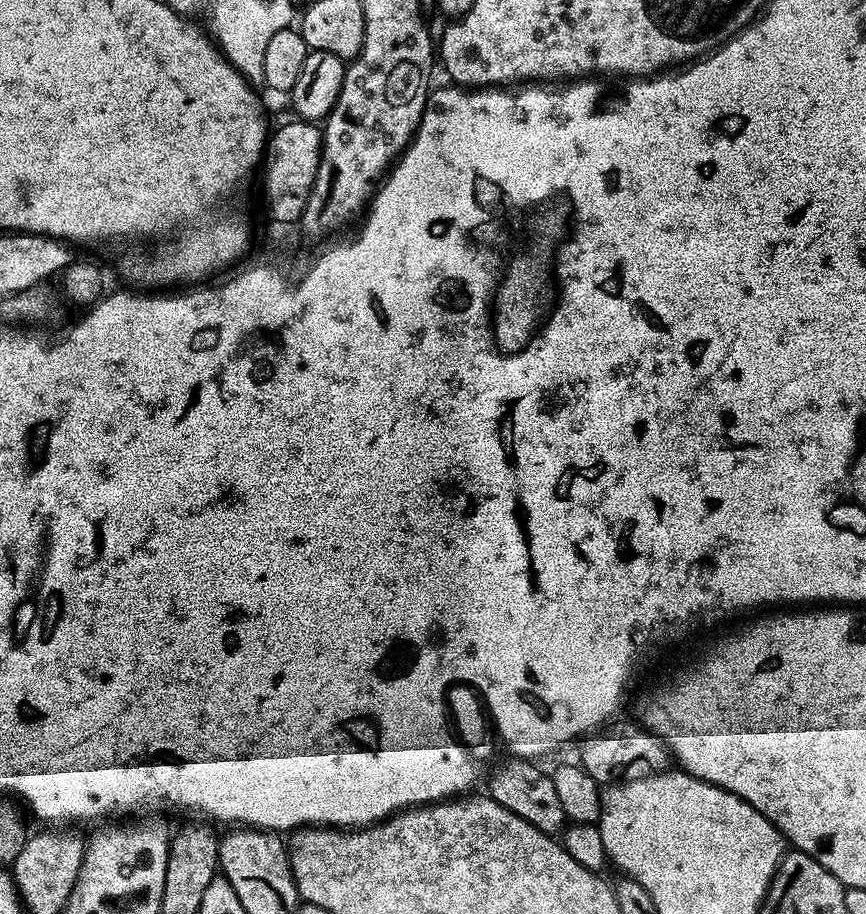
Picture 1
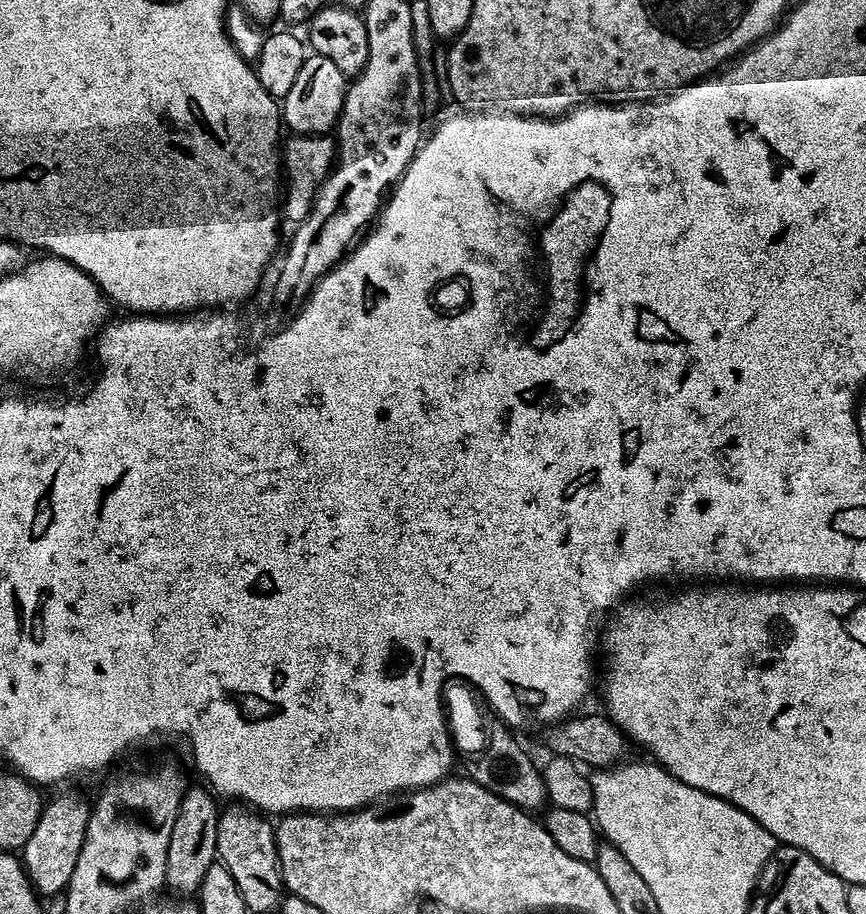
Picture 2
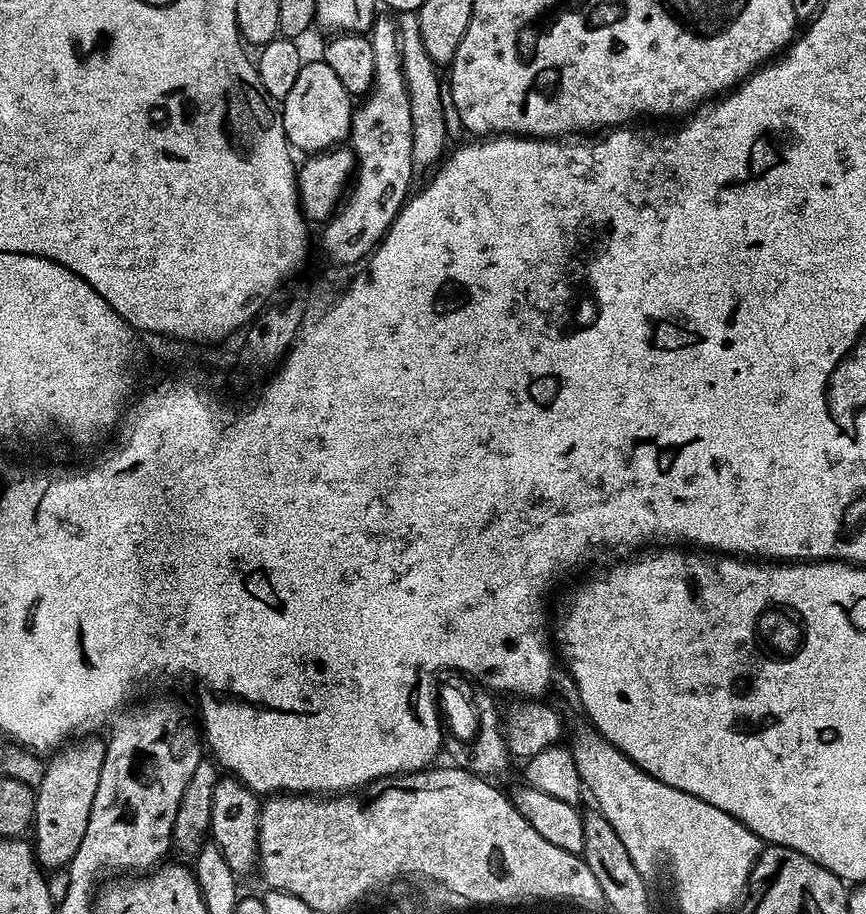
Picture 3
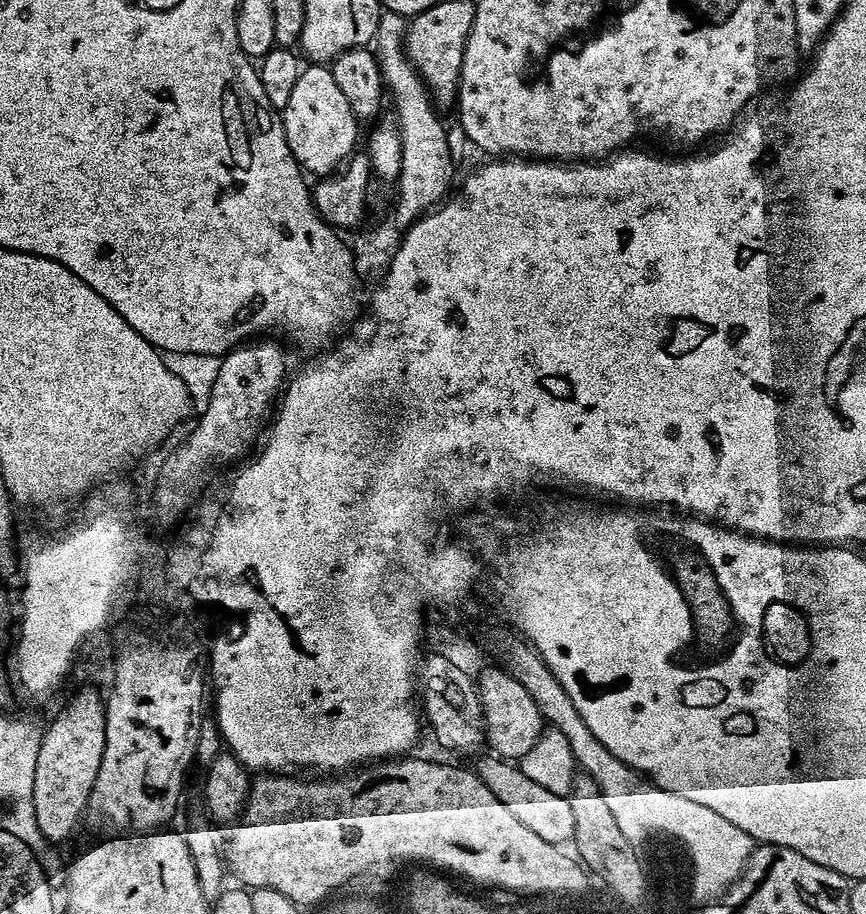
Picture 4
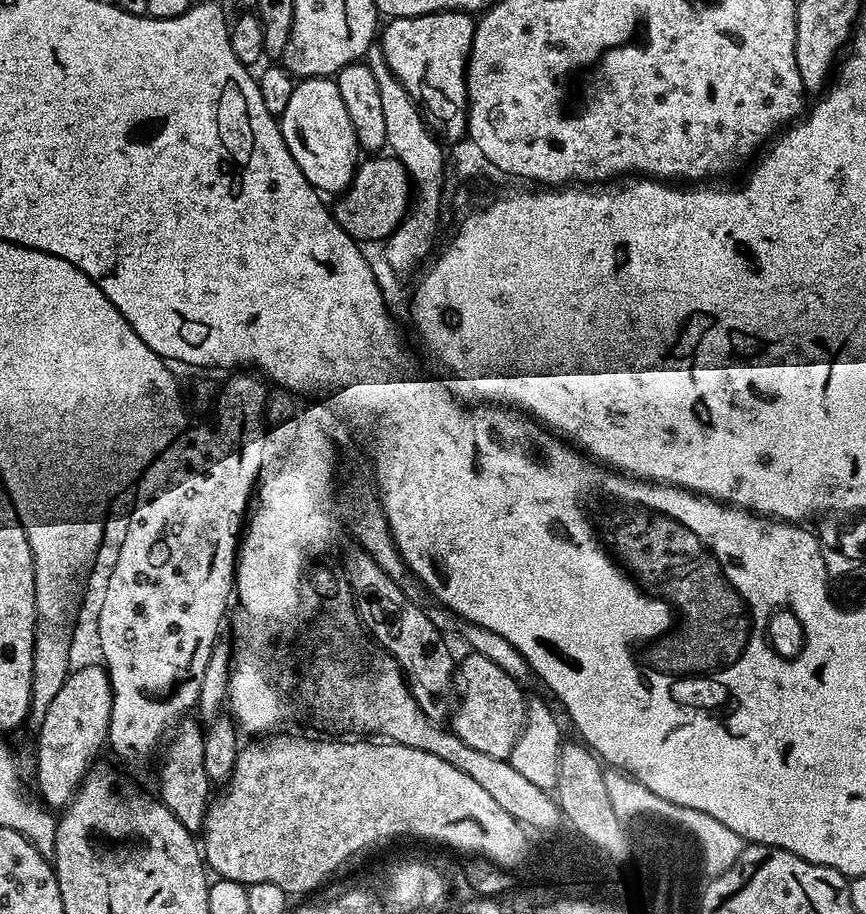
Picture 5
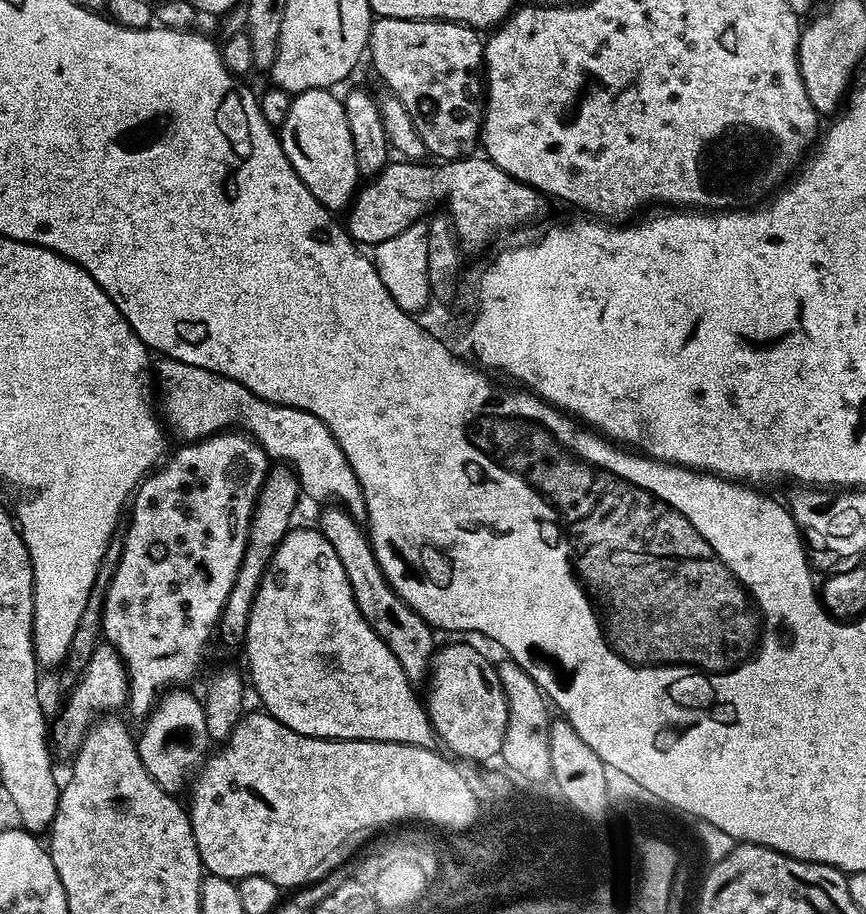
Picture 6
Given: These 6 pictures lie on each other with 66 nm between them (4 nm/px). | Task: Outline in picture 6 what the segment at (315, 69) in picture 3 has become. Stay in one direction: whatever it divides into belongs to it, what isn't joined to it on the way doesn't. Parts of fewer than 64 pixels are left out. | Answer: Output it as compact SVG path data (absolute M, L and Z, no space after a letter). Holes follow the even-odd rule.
M327 88L295 93L292 96L290 114L286 114L286 122L279 125L278 135L290 166L294 166L298 178L310 190L310 194L314 194L314 198L318 198L318 202L323 208L344 210L351 205L358 191L356 180L361 179L361 174L354 158L354 142L350 138L350 122L346 118L344 102L339 95L335 96L336 94L335 91Z

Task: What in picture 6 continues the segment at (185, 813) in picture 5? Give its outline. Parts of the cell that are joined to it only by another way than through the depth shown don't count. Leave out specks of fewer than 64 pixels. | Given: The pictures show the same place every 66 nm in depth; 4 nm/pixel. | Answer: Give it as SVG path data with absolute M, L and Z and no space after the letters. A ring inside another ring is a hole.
M175 688L166 692L145 719L146 726L137 739L143 766L164 790L175 796L203 768L212 748L203 701L188 690Z

